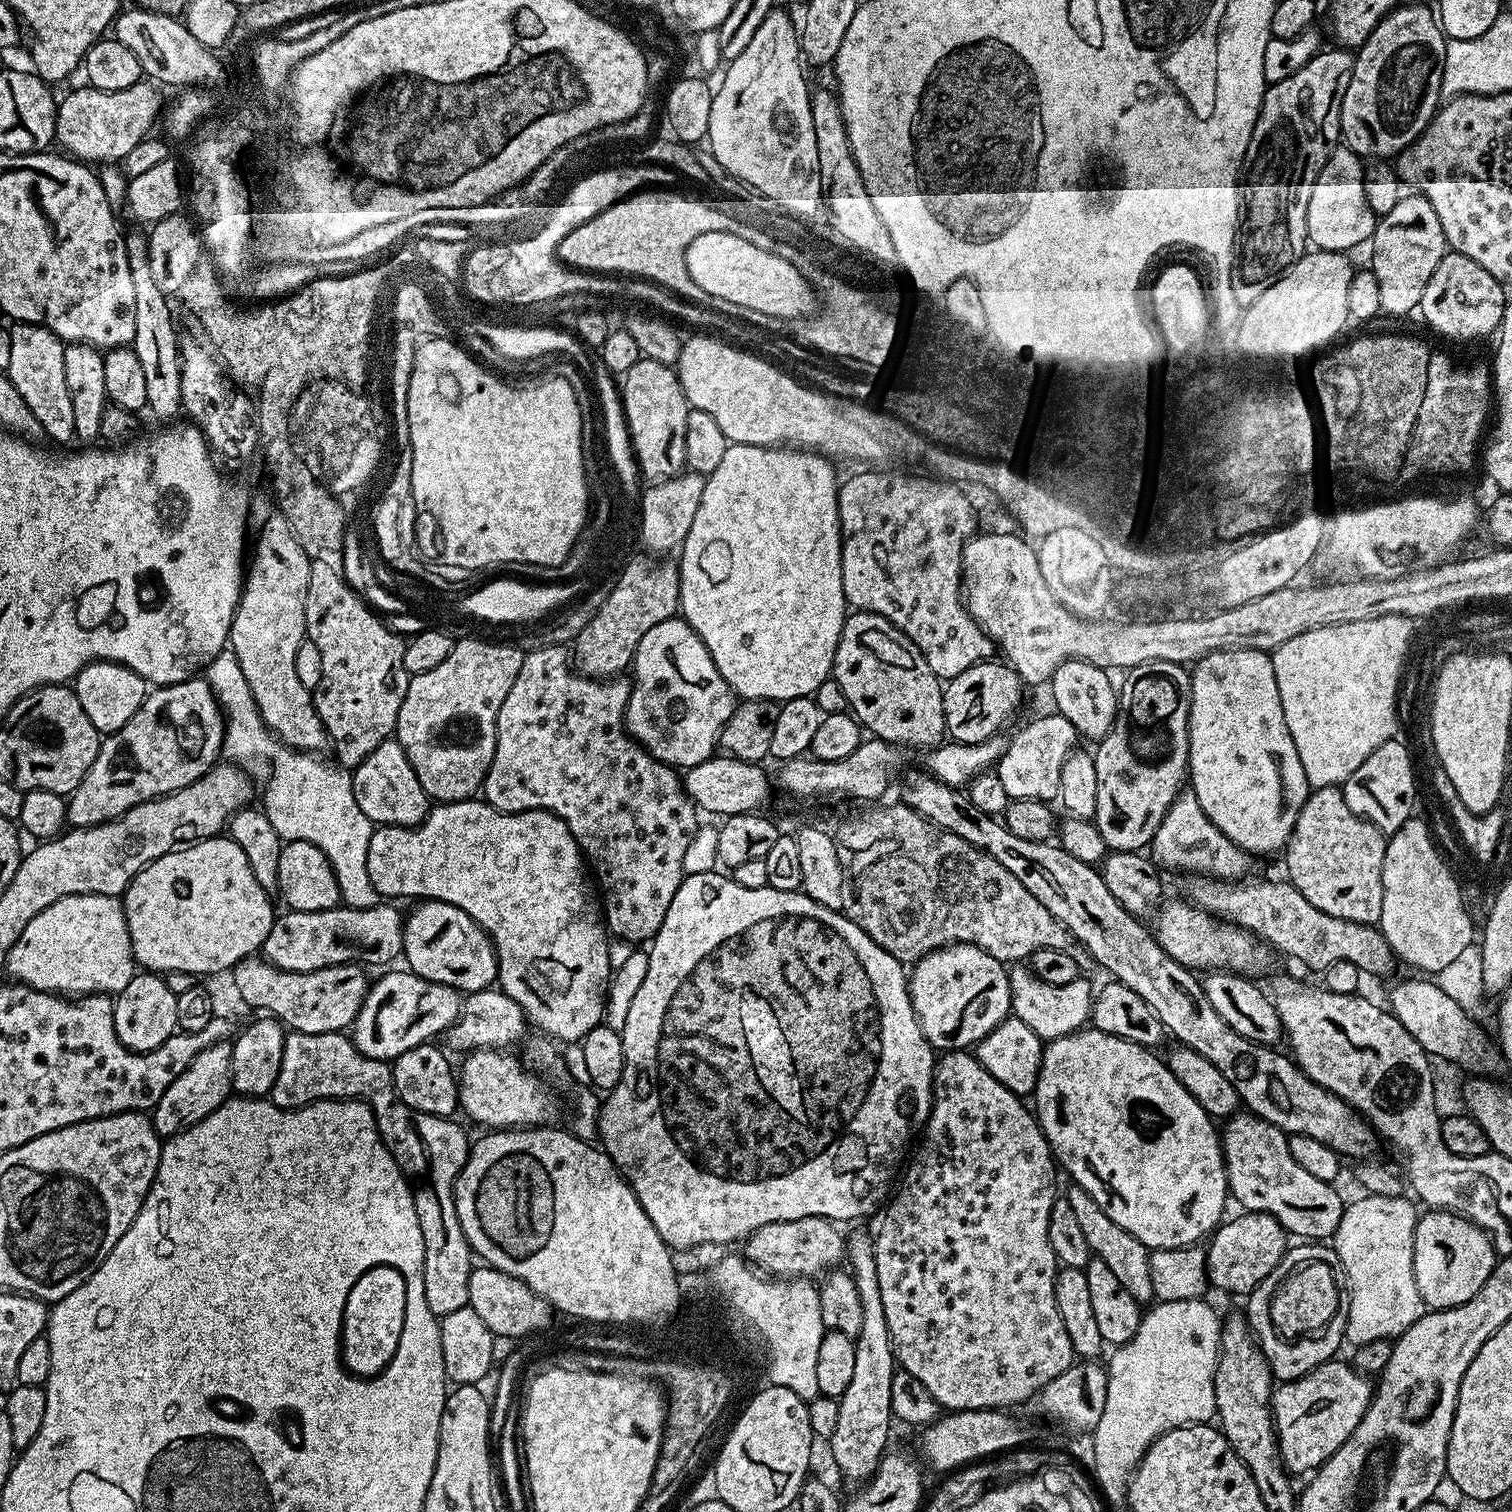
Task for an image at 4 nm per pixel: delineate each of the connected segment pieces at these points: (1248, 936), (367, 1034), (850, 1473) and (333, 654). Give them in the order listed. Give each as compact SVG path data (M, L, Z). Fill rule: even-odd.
M1176 900L1173 904L1165 903L1156 913L1154 923L1156 923L1156 928L1154 924L1154 935L1162 946L1162 950L1166 950L1166 954L1170 954L1170 958L1174 958L1174 962L1178 962L1184 968L1256 974L1252 972L1260 972L1268 964L1270 949L1267 944L1261 942L1246 929L1238 927L1237 924L1230 924L1227 920L1217 920L1215 916L1209 912L1203 912L1201 908L1191 902L1183 904L1182 901Z
M410 970L388 972L373 983L364 995L356 1021L350 1029L350 1039L358 1051L375 1060L391 1062L414 1046L435 1041L436 1035L447 1033L460 1017L464 996L456 988L442 982L430 982Z
M856 1236L847 1241L846 1264L850 1269L852 1281L856 1284L858 1298L862 1302L862 1318L864 1325L860 1335L855 1337L854 1346L854 1374L850 1377L850 1386L839 1396L838 1423L834 1426L834 1434L830 1437L834 1452L834 1459L845 1481L860 1480L867 1482L876 1473L876 1468L886 1455L888 1444L888 1431L893 1424L893 1412L891 1408L891 1382L897 1374L898 1365L896 1357L892 1355L892 1339L890 1330L886 1326L886 1314L882 1310L882 1294L878 1290L878 1266L876 1265L876 1249L873 1241L864 1236Z
M324 550L311 557L304 630L307 639L318 646L318 654L322 654L322 678L314 689L318 718L322 718L328 732L331 751L336 751L335 759L345 769L354 770L382 741L395 733L398 710L402 706L402 698L406 698L410 677L404 668L405 641L356 597L357 589L346 579L342 559L340 552L332 550Z

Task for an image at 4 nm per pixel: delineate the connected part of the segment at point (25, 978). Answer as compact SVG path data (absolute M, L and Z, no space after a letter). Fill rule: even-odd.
M82 894L67 896L54 906L46 906L42 914L30 918L18 942L8 952L6 967L13 981L28 984L43 992L57 994L115 994L121 992L138 975L138 965L126 926L124 905L115 896Z

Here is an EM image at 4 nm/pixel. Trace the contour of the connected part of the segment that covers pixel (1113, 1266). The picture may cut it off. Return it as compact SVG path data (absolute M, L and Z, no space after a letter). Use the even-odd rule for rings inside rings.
M1077 1186L1070 1188L1069 1192L1066 1192L1066 1199L1070 1202L1070 1206L1074 1206L1074 1215L1078 1217L1086 1242L1090 1242L1093 1257L1106 1262L1106 1266L1110 1266L1110 1270L1114 1270L1118 1282L1122 1282L1122 1286L1136 1299L1137 1303L1141 1306L1147 1305L1153 1299L1150 1249L1142 1242L1138 1242L1138 1238L1134 1238L1134 1234L1122 1230L1122 1226L1116 1224L1114 1218L1110 1218L1110 1214L1106 1214L1106 1210L1102 1210L1102 1206L1098 1206L1098 1202L1094 1198L1090 1198L1090 1194L1086 1194Z

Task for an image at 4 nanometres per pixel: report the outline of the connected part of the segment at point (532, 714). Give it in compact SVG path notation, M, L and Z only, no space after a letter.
M536 648L536 649L534 649L534 650L533 650L533 652L532 652L532 653L531 653L531 652L530 652L530 651L529 651L529 652L528 652L528 653L527 653L527 655L525 655L525 658L524 658L524 661L523 661L523 662L522 662L522 670L518 670L518 678L514 678L514 686L510 686L510 694L506 694L506 702L502 702L502 706L501 706L501 707L500 707L500 709L499 709L499 710L498 710L498 718L497 718L497 719L496 719L496 749L495 749L495 750L494 750L494 758L493 758L493 759L492 759L492 761L491 761L491 762L490 762L490 770L489 770L489 771L488 771L488 773L487 773L487 774L486 774L486 778L485 778L485 779L484 779L484 787L483 787L483 789L482 789L482 796L483 796L483 799L484 799L484 800L485 800L485 801L487 801L487 803L489 803L489 804L491 804L491 805L492 805L492 807L494 807L494 808L497 808L497 810L499 810L499 812L529 812L529 811L530 811L530 810L538 810L538 809L539 809L539 808L541 808L541 809L542 809L542 811L544 811L544 812L553 812L553 813L554 813L554 815L556 815L556 816L557 816L557 817L558 817L558 818L562 818L562 819L563 819L563 820L564 820L564 821L565 821L565 822L566 822L566 826L567 826L567 827L568 827L568 829L569 829L569 830L570 830L570 834L574 834L574 838L575 838L575 839L576 839L576 841L577 841L577 842L578 842L578 846L579 846L579 847L580 847L580 851L581 851L581 852L583 852L583 853L584 853L584 855L585 855L585 857L586 857L586 860L587 860L587 863L588 863L588 864L589 864L589 865L590 865L590 868L591 868L591 871L592 871L592 872L593 872L593 873L594 873L594 876L595 876L595 872L594 872L594 871L596 871L596 876L597 876L597 878L598 878L598 879L600 879L600 888L601 888L601 889L600 889L600 888L599 888L599 891L600 891L600 892L601 892L601 893L602 893L602 912L603 912L603 915L604 915L604 916L605 916L605 917L606 917L606 928L607 928L607 931L608 931L608 932L609 932L609 933L611 933L611 935L612 935L612 936L613 936L613 937L616 937L616 938L619 938L619 939L620 939L620 940L621 940L621 941L627 941L627 942L637 942L637 941L636 941L636 940L645 940L645 942L648 942L648 941L651 941L651 940L652 940L652 939L653 939L653 937L655 937L655 935L656 935L656 932L657 932L657 931L658 931L658 930L659 930L659 929L660 929L660 927L661 927L661 926L662 926L662 922L663 922L663 921L664 921L664 919L665 919L665 918L666 918L666 910L670 910L670 902L674 902L674 894L675 894L675 893L676 893L676 891L677 891L677 890L678 890L678 886L679 886L679 885L680 885L680 883L682 883L682 882L683 882L683 881L684 881L684 878L685 878L685 875L686 875L686 873L685 873L685 870L684 870L684 868L683 868L683 859L684 859L684 857L685 857L685 855L686 855L686 848L687 848L687 847L688 847L688 846L689 846L689 844L690 844L690 842L691 842L691 840L692 840L692 837L693 837L693 836L694 836L694 835L695 835L695 833L696 833L696 829L697 829L697 827L698 827L698 819L697 819L697 820L696 820L696 816L697 816L697 817L698 817L698 809L697 809L697 807L696 807L696 805L695 805L695 804L693 804L693 802L692 802L692 800L691 800L691 798L689 798L689 796L687 796L687 794L685 794L685 792L684 792L684 781L683 781L683 779L682 779L682 776L681 776L681 773L680 773L680 772L679 772L679 771L677 771L677 769L675 769L675 768L671 768L671 767L670 767L670 765L669 765L669 764L664 764L664 763L663 763L663 762L661 762L661 760L656 760L656 759L655 759L655 758L653 758L653 756L651 756L651 754L649 754L649 752L647 752L647 750L646 750L646 749L645 749L645 748L642 748L642 747L640 747L640 745L639 745L639 744L637 744L637 743L636 743L636 741L635 741L635 740L633 740L633 739L632 739L632 737L631 737L631 736L629 736L629 734L628 734L628 730L627 730L627 728L625 728L625 726L624 726L624 711L625 711L625 710L626 710L626 706L627 706L627 705L628 705L628 693L629 693L629 691L630 691L630 684L629 684L629 681L628 681L628 680L627 680L627 679L624 679L624 678L613 678L613 679L592 679L592 678L591 678L591 677L589 677L589 676L583 676L583 675L581 675L581 674L580 674L580 673L578 673L578 672L577 672L577 671L575 671L575 670L574 670L574 668L573 668L573 665L572 665L572 664L571 664L571 663L570 663L570 656L569 656L569 653L568 653L568 652L567 652L567 651L566 651L566 653L564 653L564 652L563 652L563 650L562 650L562 649L560 649L560 648Z

